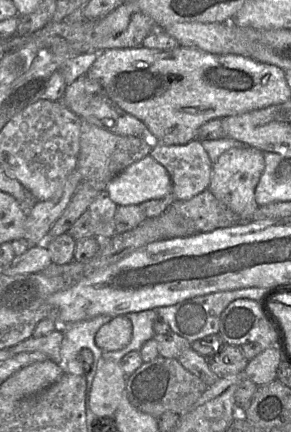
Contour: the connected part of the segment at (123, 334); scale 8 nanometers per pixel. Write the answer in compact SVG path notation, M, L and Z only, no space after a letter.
M119 315L102 325L95 336L96 345L105 352L116 351L127 346L132 338L132 322Z

